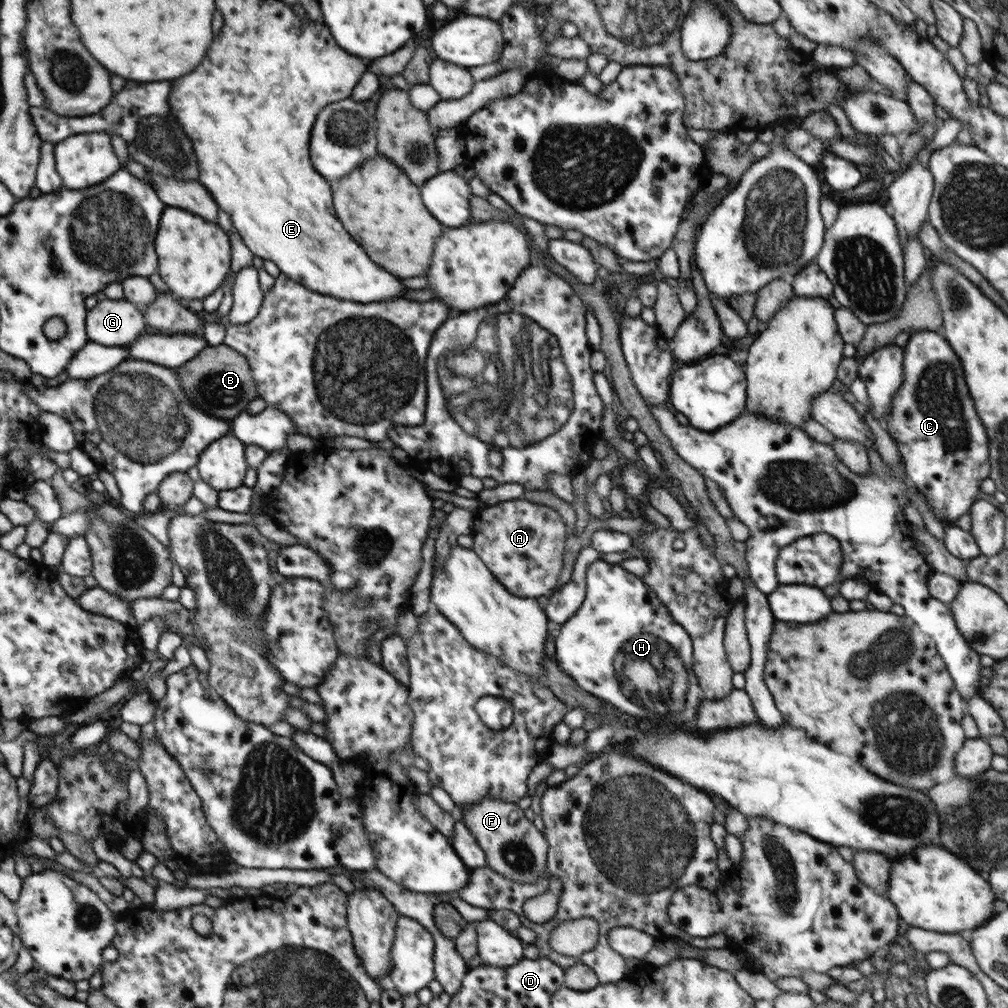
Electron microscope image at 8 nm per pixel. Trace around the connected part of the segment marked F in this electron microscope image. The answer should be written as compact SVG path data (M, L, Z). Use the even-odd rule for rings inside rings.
M485 796L481 802L473 804L471 808L462 808L462 814L456 811L456 815L476 837L479 847L485 852L488 867L492 871L504 877L504 879L520 883L520 885L536 883L540 877L545 876L549 844L543 833L536 829L530 814L520 808L517 803L506 803L499 798Z

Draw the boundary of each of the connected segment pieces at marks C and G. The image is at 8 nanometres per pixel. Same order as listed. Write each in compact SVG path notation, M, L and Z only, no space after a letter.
M916 330L903 349L904 380L892 397L892 413L881 425L898 444L898 452L905 465L904 474L914 482L916 490L925 494L929 500L928 506L933 508L932 512L938 516L940 522L942 517L946 517L948 522L956 523L977 500L981 482L990 476L986 428L976 413L960 359L944 337L938 335L937 331Z
M101 300L87 311L87 337L104 346L124 346L144 332L142 314L132 302Z

